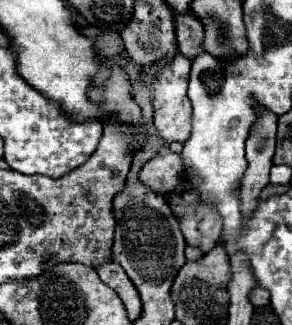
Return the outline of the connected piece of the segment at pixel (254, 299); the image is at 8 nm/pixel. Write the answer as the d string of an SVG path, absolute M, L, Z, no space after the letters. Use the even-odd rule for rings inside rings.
M255 287L251 291L251 303L255 307L263 307L263 305L269 305L269 291L263 289L263 287Z

